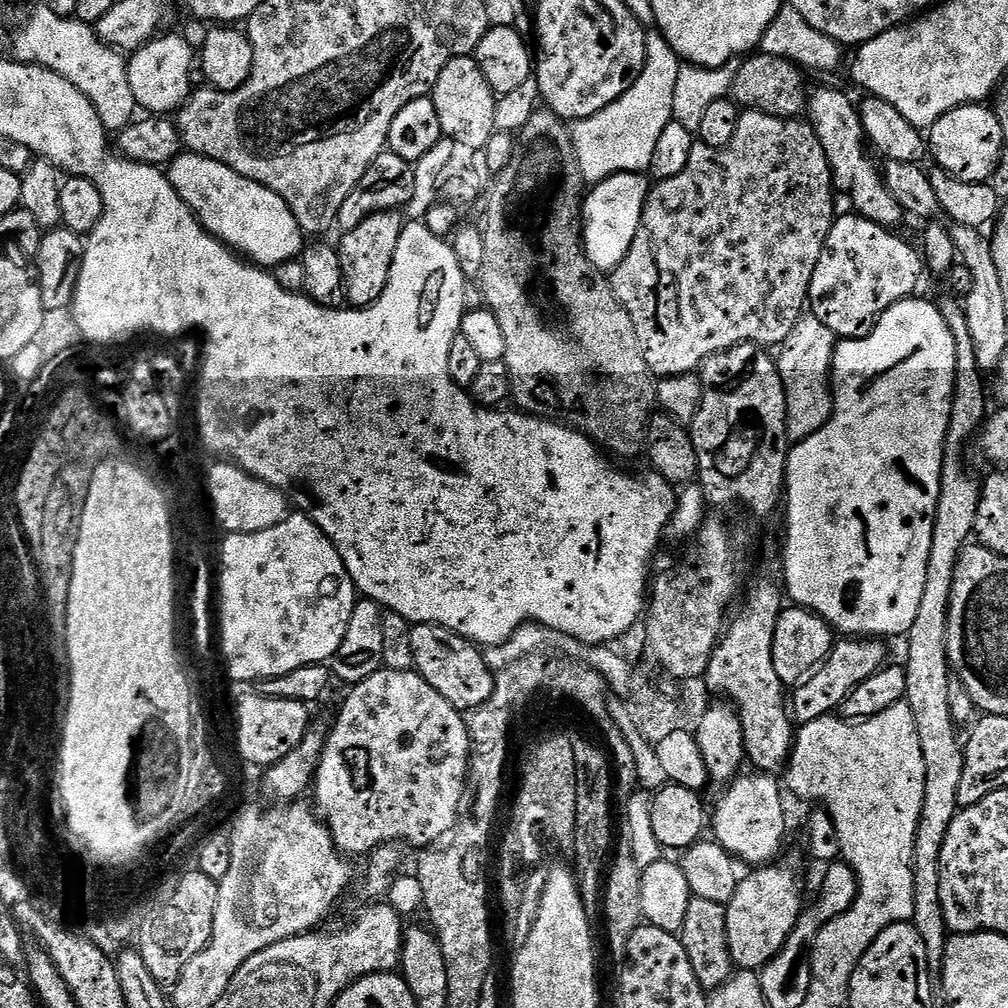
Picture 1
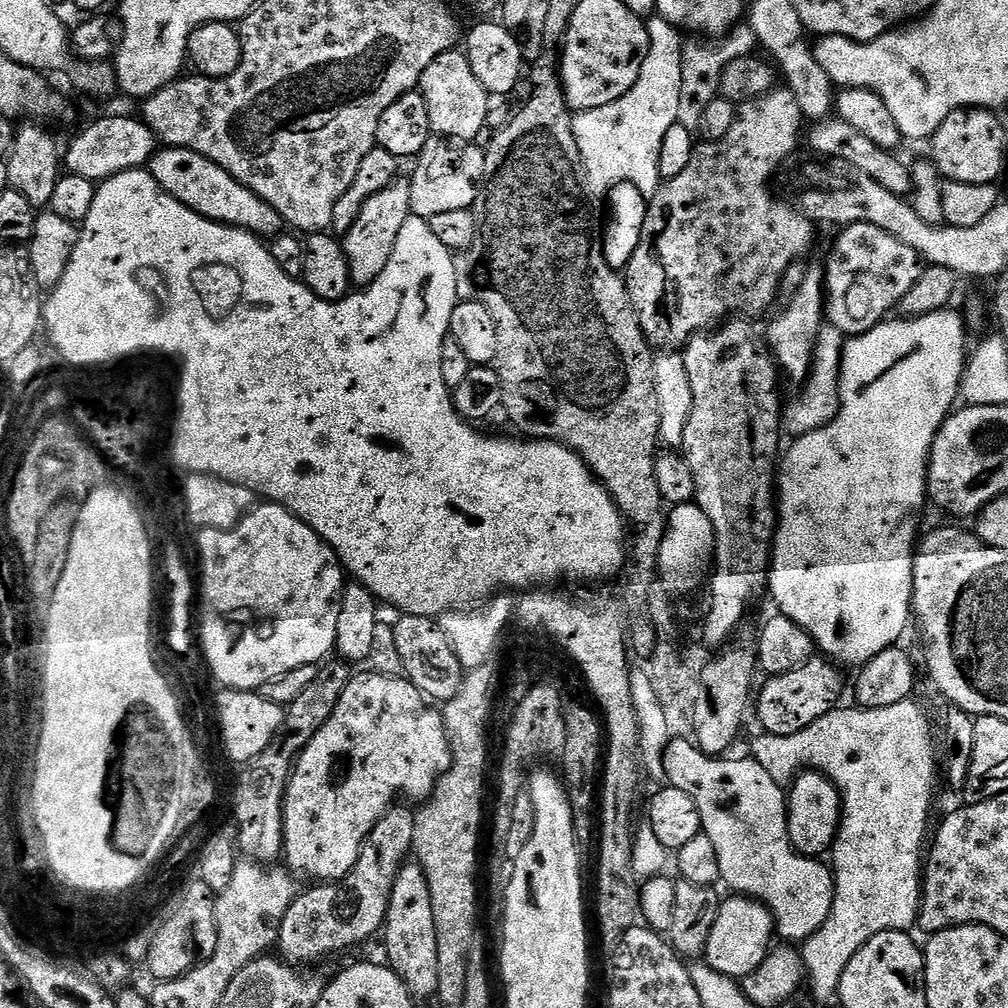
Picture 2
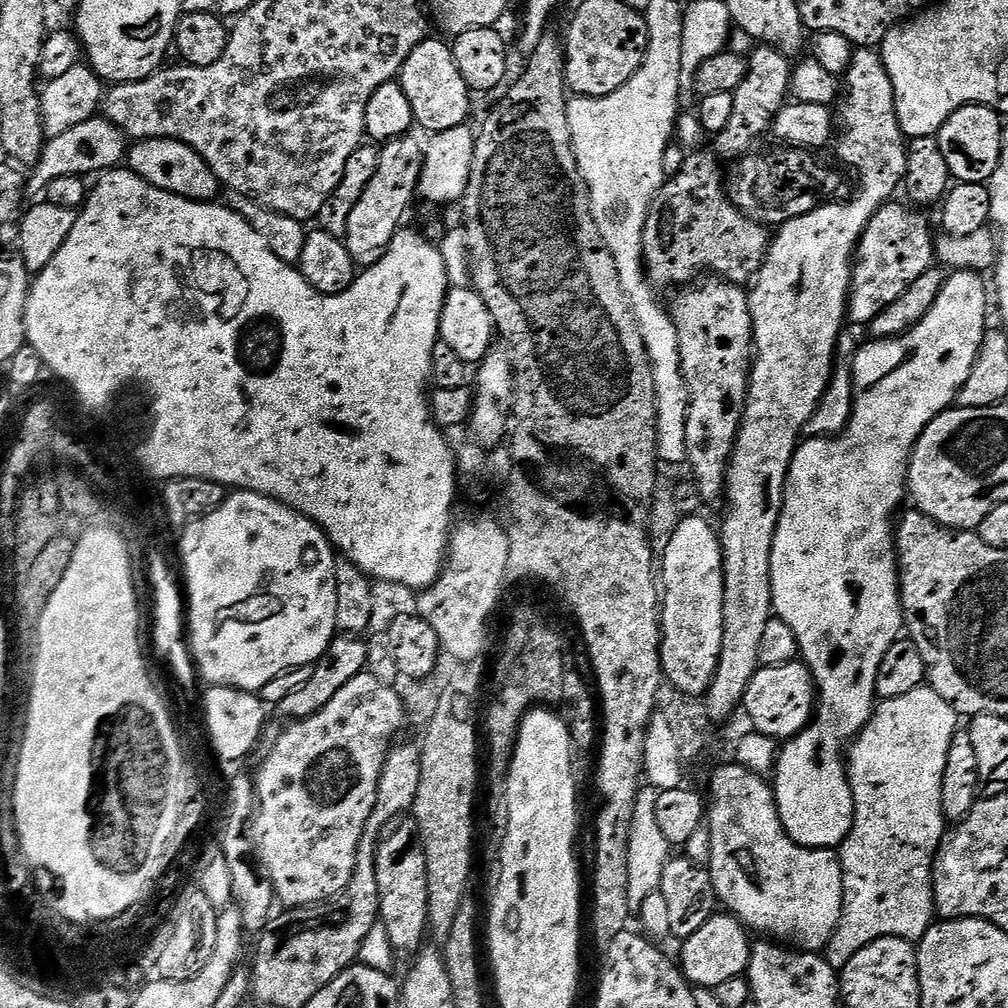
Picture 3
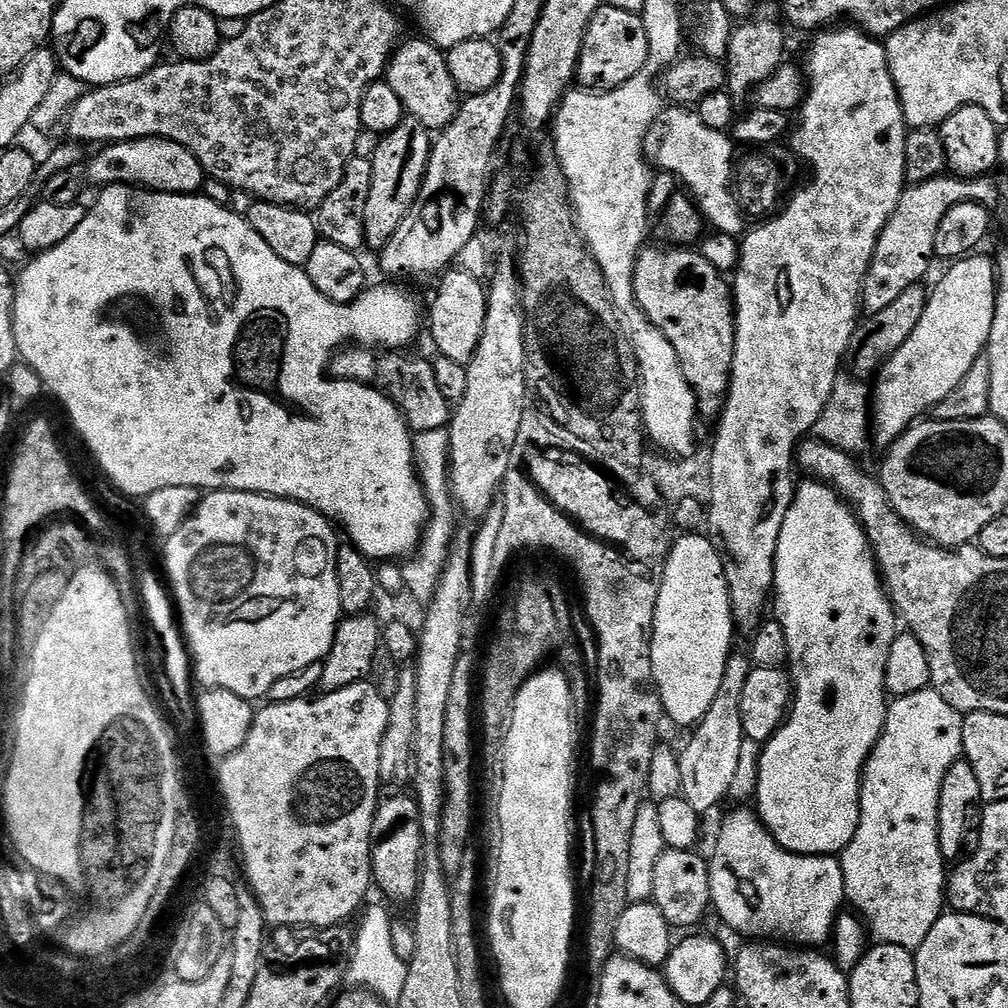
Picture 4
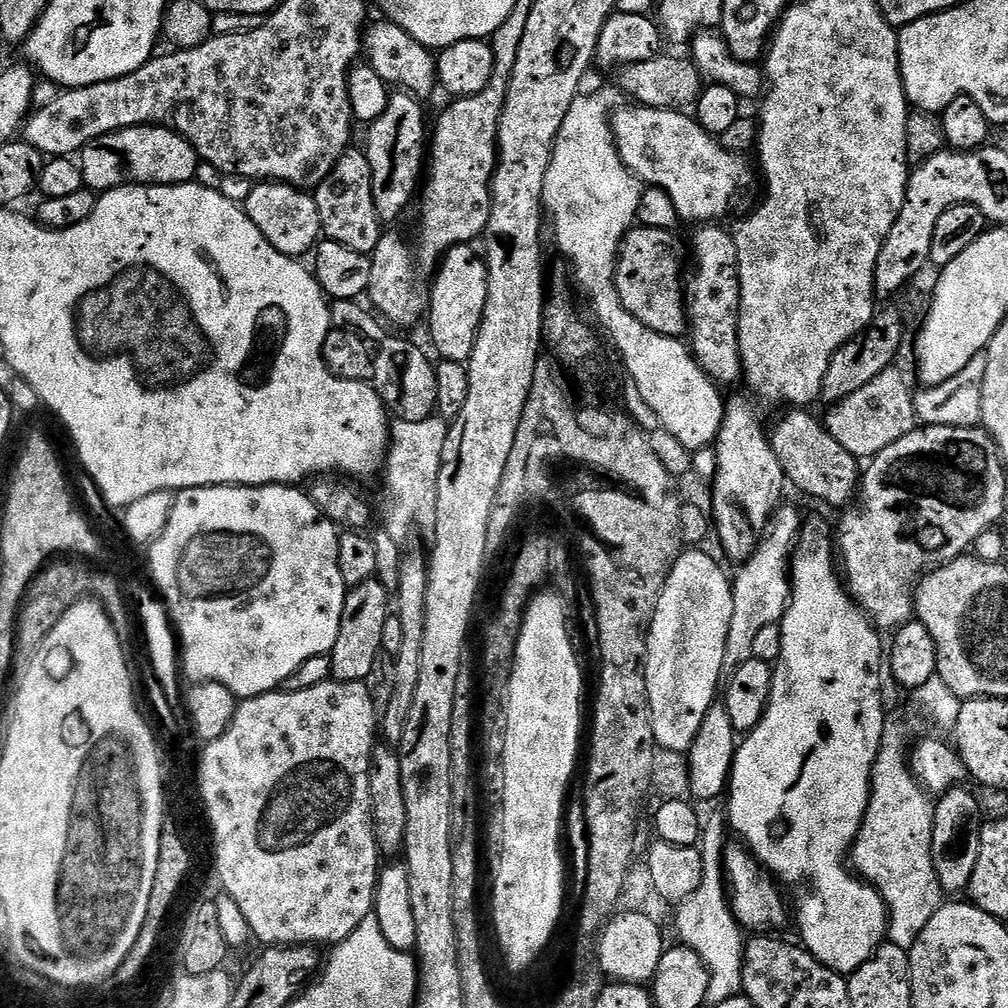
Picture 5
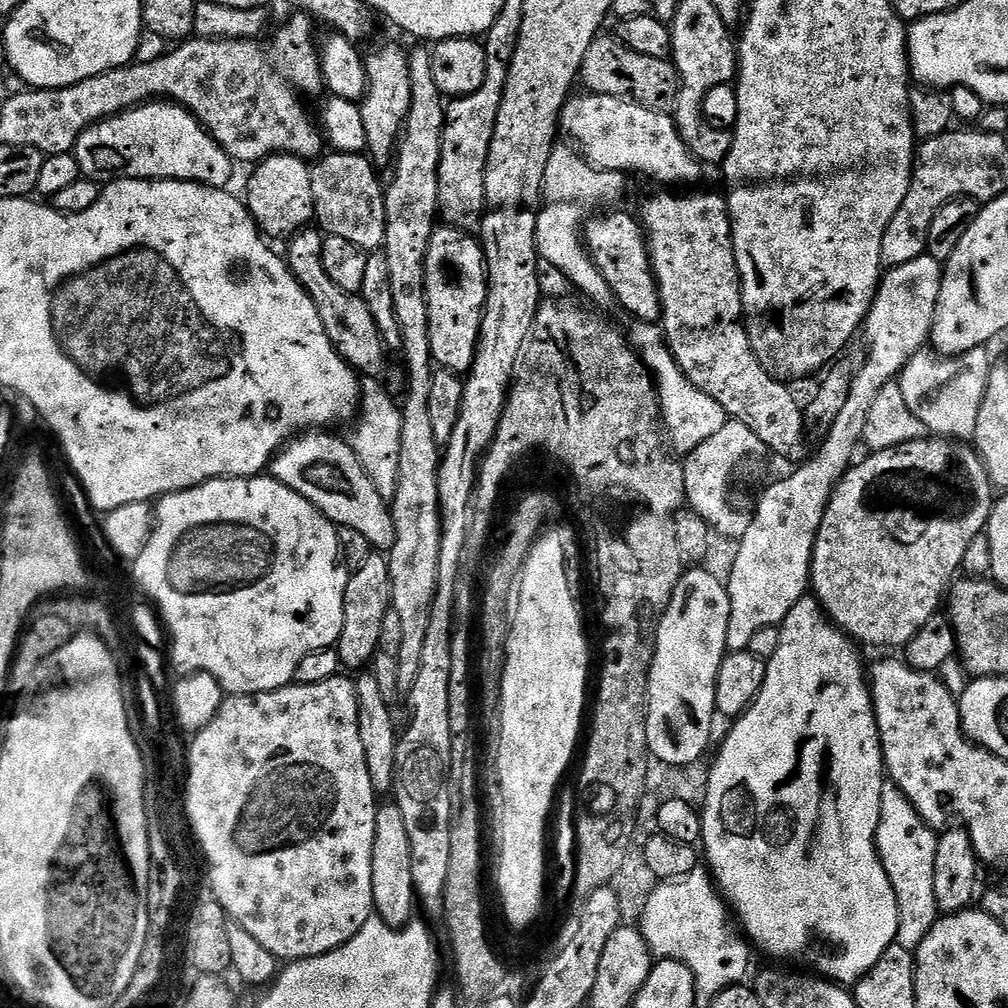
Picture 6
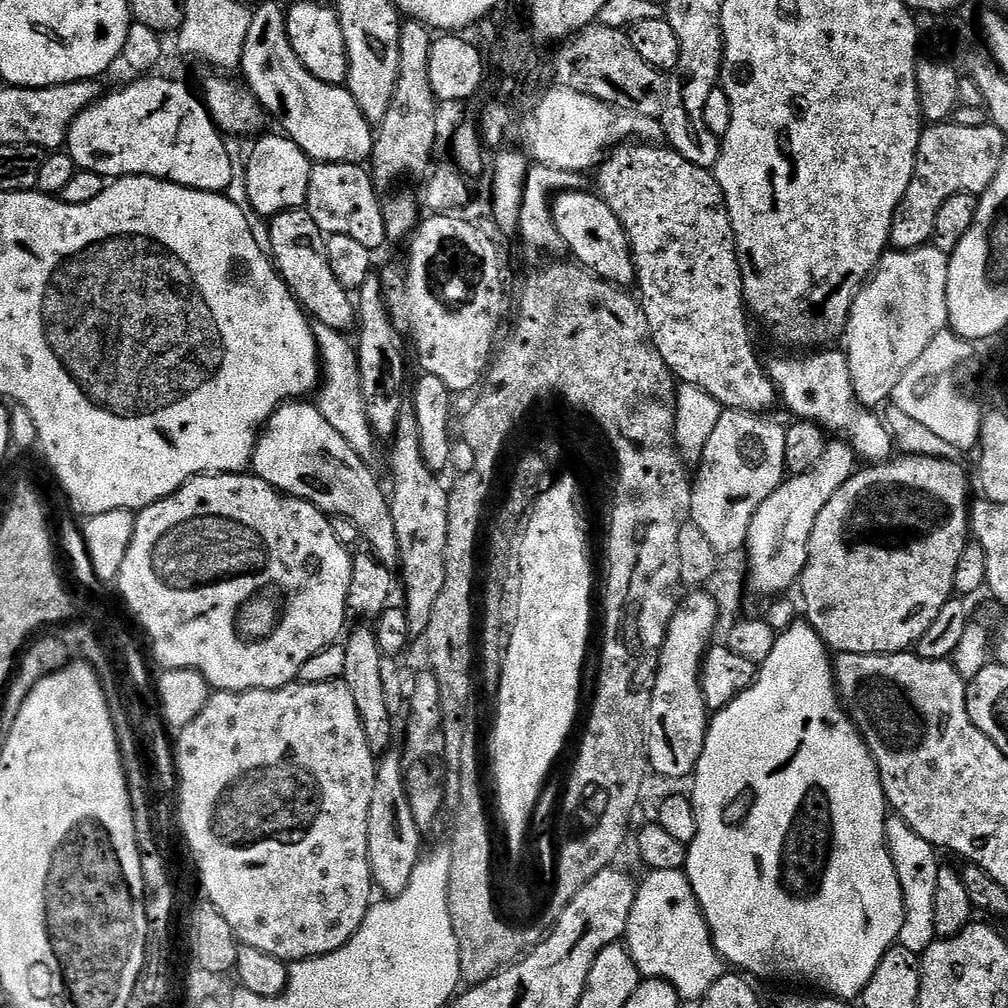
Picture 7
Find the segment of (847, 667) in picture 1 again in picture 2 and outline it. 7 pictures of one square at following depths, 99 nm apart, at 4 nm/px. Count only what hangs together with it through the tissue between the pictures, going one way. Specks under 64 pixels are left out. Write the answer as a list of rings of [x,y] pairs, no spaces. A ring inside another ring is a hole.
[[[816,654],[798,670],[767,677],[754,700],[754,716],[756,712],[764,727],[761,729],[770,736],[798,734],[798,730],[806,730],[806,726],[830,714],[841,703],[840,695],[844,692],[844,676],[839,671],[843,672],[833,661]]]

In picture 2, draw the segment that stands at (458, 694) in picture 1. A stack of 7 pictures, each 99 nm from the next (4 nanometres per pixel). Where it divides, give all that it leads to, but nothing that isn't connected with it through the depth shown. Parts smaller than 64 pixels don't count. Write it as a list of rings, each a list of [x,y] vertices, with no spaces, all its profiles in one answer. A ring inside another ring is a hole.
[[[431,616],[399,617],[400,621],[392,624],[394,637],[398,645],[399,657],[402,658],[404,676],[423,696],[432,702],[447,702],[460,693],[464,685],[466,671],[458,660],[450,638],[441,630],[439,623]],[[440,700],[440,701],[436,701]]]

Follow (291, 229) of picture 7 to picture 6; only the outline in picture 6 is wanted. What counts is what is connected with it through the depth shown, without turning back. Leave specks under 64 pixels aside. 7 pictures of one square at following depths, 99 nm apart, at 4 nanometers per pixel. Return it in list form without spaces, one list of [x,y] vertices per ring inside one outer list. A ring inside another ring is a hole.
[[[304,229],[289,239],[286,263],[317,307],[323,335],[330,341],[337,354],[352,365],[357,373],[365,372],[368,378],[380,378],[388,360],[384,357],[386,355],[384,339],[376,329],[376,323],[370,314],[370,306],[366,306],[363,296],[334,286],[330,274],[326,274],[326,266],[322,266],[324,236],[319,231],[316,233],[313,230],[315,229]]]

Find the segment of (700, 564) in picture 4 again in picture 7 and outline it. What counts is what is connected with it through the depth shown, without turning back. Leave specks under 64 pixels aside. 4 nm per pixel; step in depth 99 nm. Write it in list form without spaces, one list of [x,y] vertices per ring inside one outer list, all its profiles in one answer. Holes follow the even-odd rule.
[[[692,590],[677,603],[676,613],[668,624],[646,725],[648,762],[657,776],[684,780],[696,771],[710,723],[710,713],[700,689],[700,667],[710,647],[708,639],[715,634],[716,620],[720,619],[711,594],[706,590]]]

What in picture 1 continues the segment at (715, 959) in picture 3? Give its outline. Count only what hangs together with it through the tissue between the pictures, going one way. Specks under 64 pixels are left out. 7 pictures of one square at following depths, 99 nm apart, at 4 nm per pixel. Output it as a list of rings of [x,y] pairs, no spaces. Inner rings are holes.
[[[769,862],[757,867],[741,879],[734,898],[726,905],[726,938],[737,969],[759,970],[782,950],[786,938],[794,930],[802,911],[800,880],[792,868],[781,862]]]

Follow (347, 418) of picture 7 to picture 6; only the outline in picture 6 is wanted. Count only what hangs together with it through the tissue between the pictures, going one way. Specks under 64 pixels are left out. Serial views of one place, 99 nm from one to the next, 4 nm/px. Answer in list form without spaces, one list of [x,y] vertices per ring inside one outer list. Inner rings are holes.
[[[368,382],[362,388],[362,407],[355,421],[356,429],[350,435],[350,447],[366,474],[374,482],[378,494],[391,502],[398,486],[398,458],[402,454],[401,405],[388,397],[380,382]],[[360,420],[360,421],[359,421]]]

